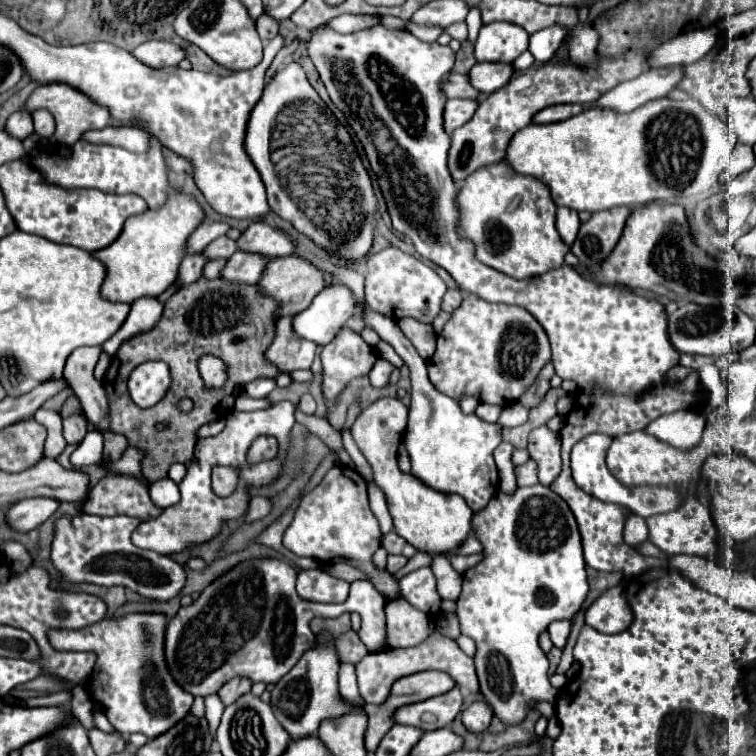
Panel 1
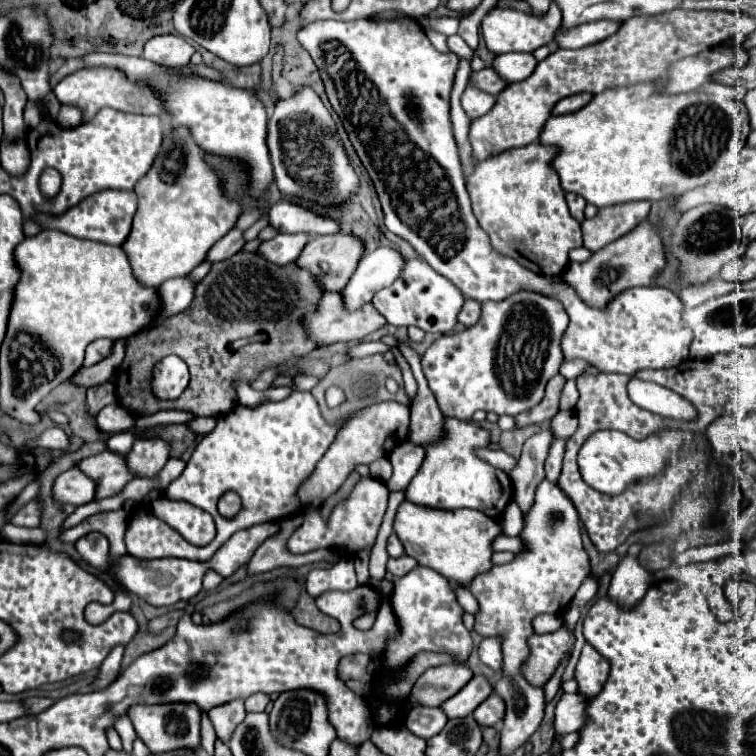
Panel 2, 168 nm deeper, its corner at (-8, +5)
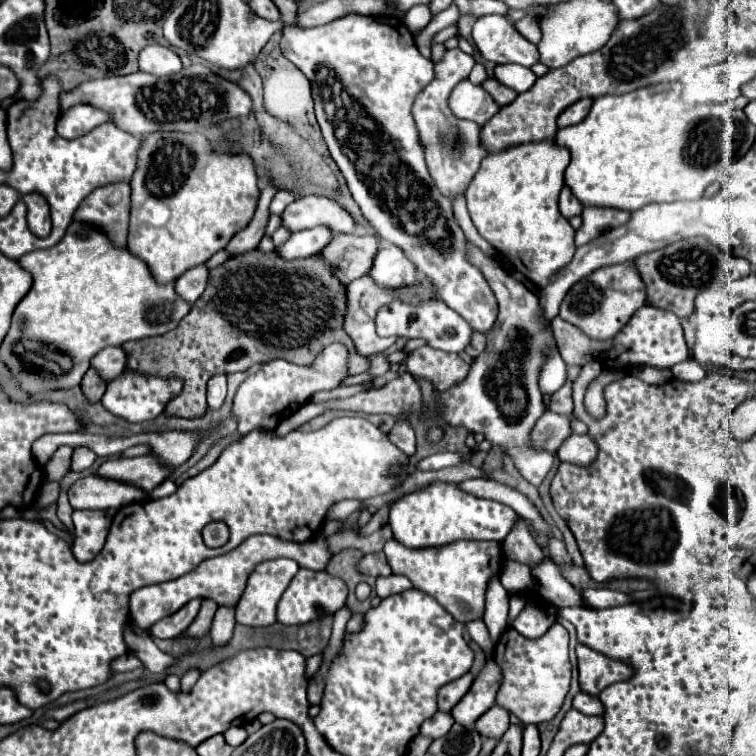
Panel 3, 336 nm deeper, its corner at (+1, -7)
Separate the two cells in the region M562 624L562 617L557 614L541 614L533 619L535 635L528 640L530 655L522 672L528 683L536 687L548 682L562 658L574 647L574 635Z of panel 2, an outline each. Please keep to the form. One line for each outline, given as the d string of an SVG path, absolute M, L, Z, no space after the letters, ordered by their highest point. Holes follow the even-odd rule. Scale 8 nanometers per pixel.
M541 614L533 619L532 628L535 634L551 634L555 633L561 628L562 617L557 614Z
M562 625L555 633L530 636L530 655L522 666L528 683L543 687L555 673L562 658L572 651L575 641L574 635Z

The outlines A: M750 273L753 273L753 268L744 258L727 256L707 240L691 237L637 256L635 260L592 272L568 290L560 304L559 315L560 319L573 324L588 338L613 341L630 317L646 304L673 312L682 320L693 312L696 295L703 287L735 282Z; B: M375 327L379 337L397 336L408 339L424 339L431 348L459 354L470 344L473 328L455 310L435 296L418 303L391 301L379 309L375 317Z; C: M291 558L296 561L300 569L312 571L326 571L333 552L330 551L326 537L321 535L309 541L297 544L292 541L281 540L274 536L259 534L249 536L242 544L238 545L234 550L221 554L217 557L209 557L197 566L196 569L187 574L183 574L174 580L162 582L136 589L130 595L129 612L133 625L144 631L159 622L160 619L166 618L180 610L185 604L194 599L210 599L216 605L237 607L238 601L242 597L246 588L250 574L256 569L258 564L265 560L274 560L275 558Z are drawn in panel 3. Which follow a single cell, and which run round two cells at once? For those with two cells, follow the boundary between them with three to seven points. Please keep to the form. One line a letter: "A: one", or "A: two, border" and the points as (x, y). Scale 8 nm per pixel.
A: two, border (631, 261), (645, 288), (645, 300), (647, 303)
B: one
C: one

